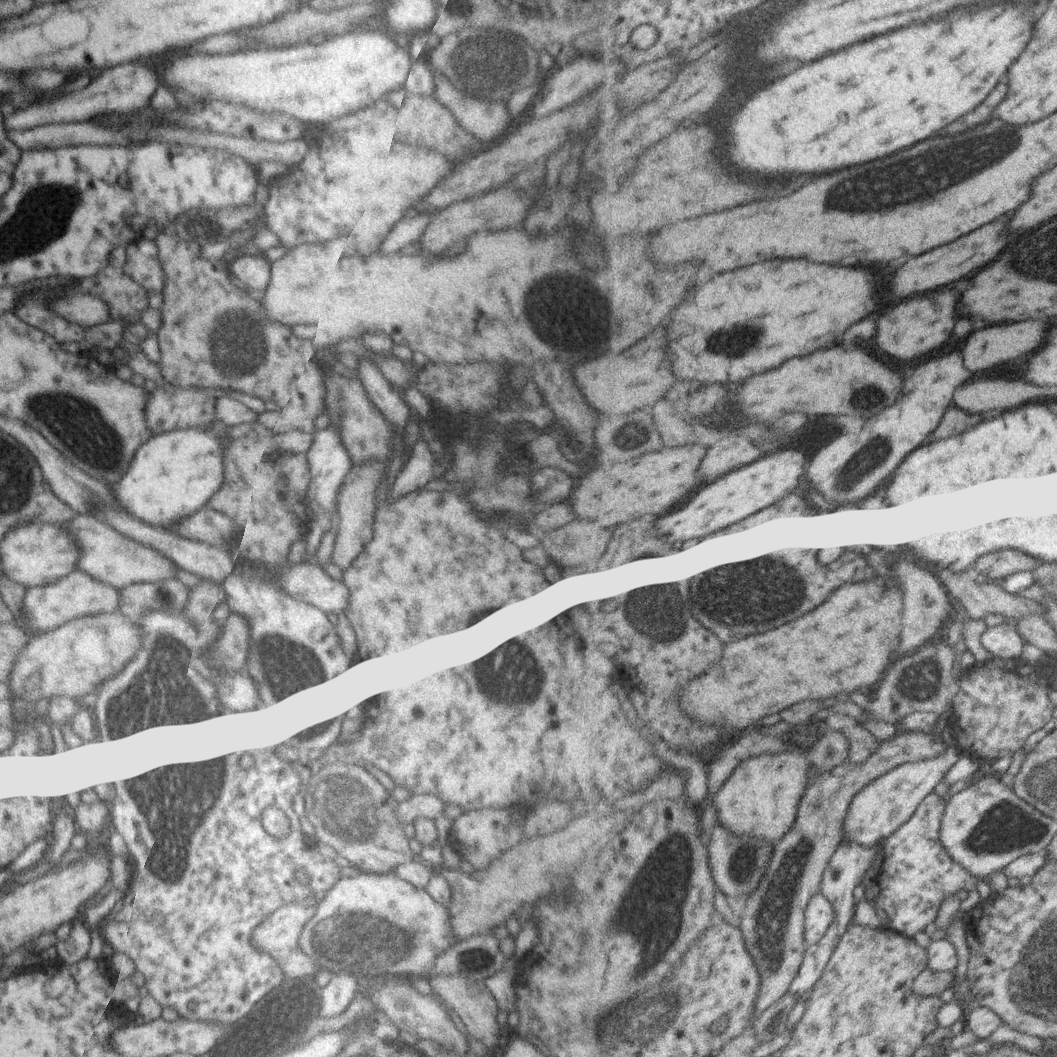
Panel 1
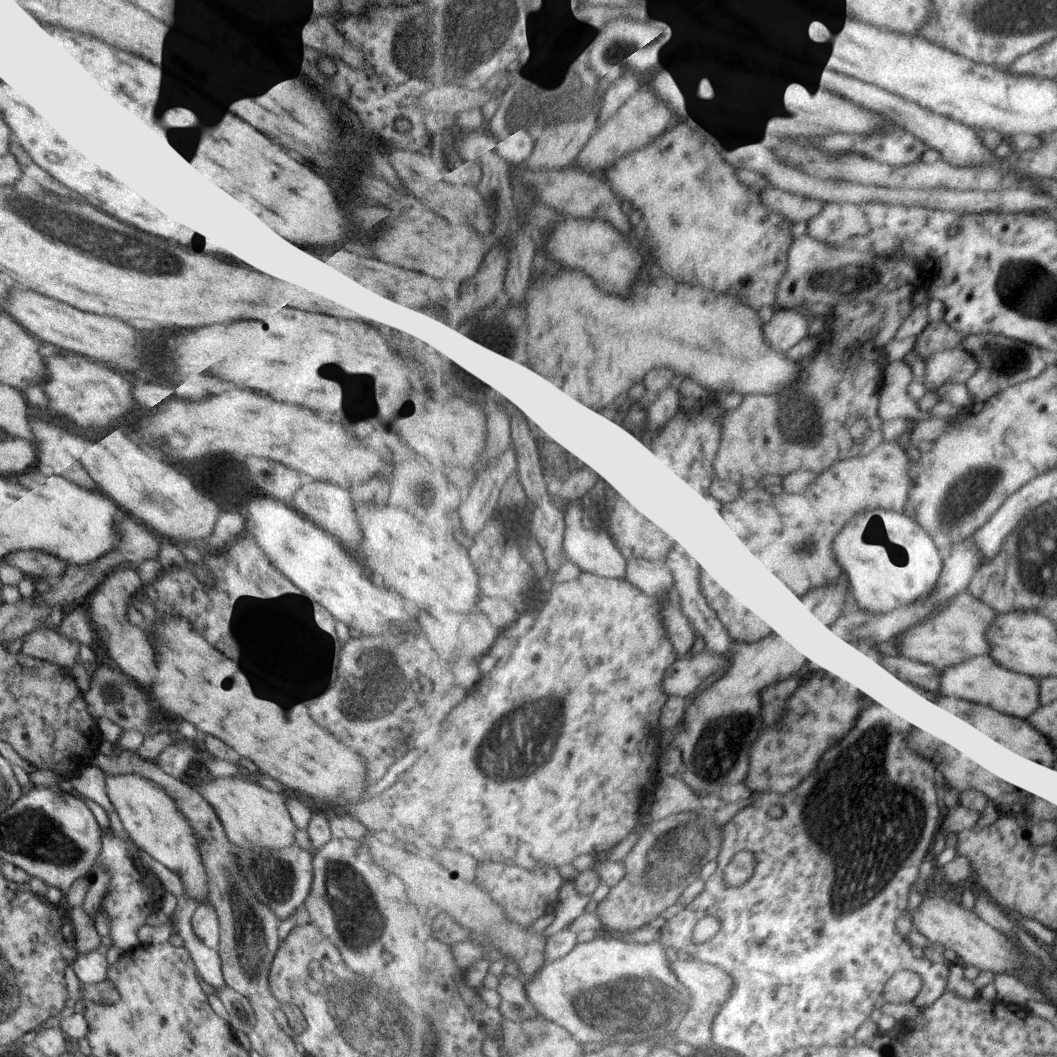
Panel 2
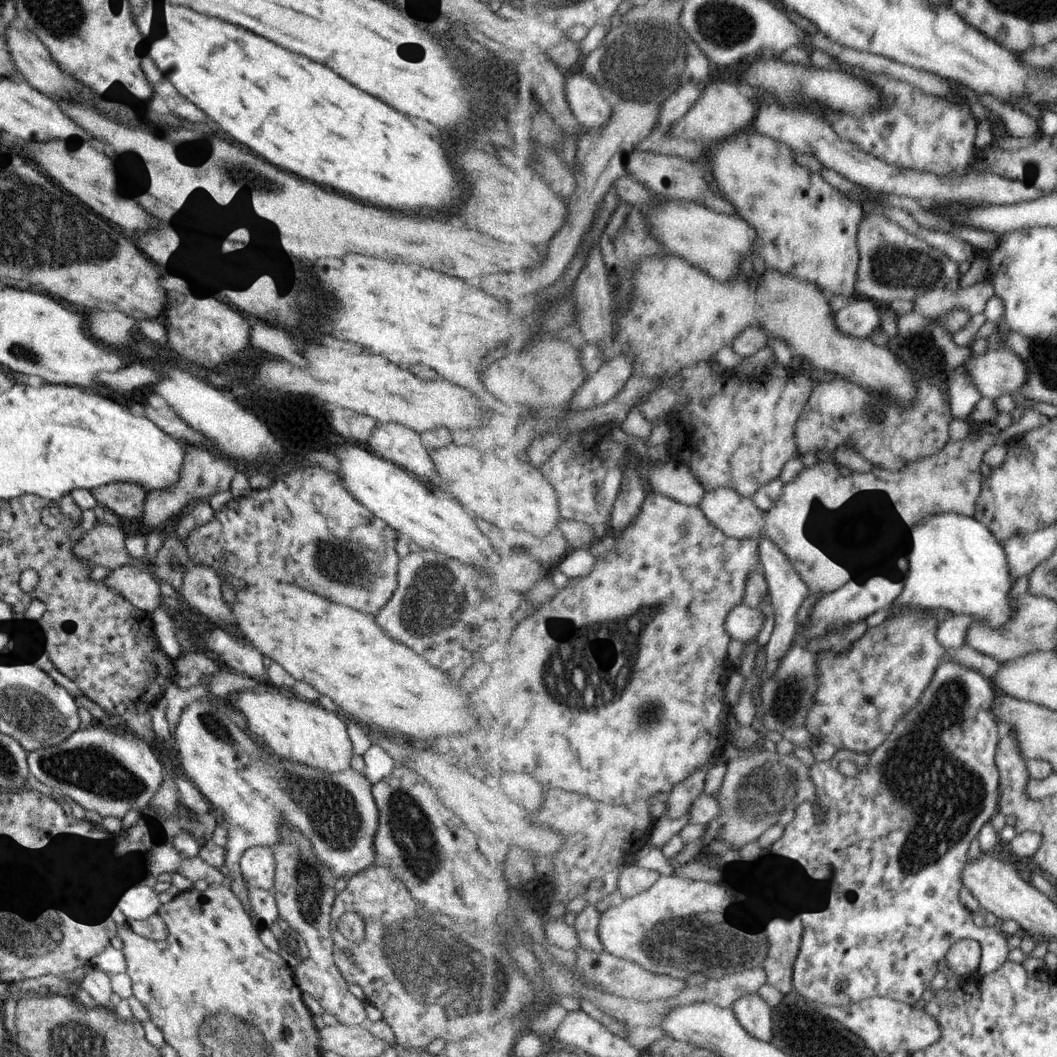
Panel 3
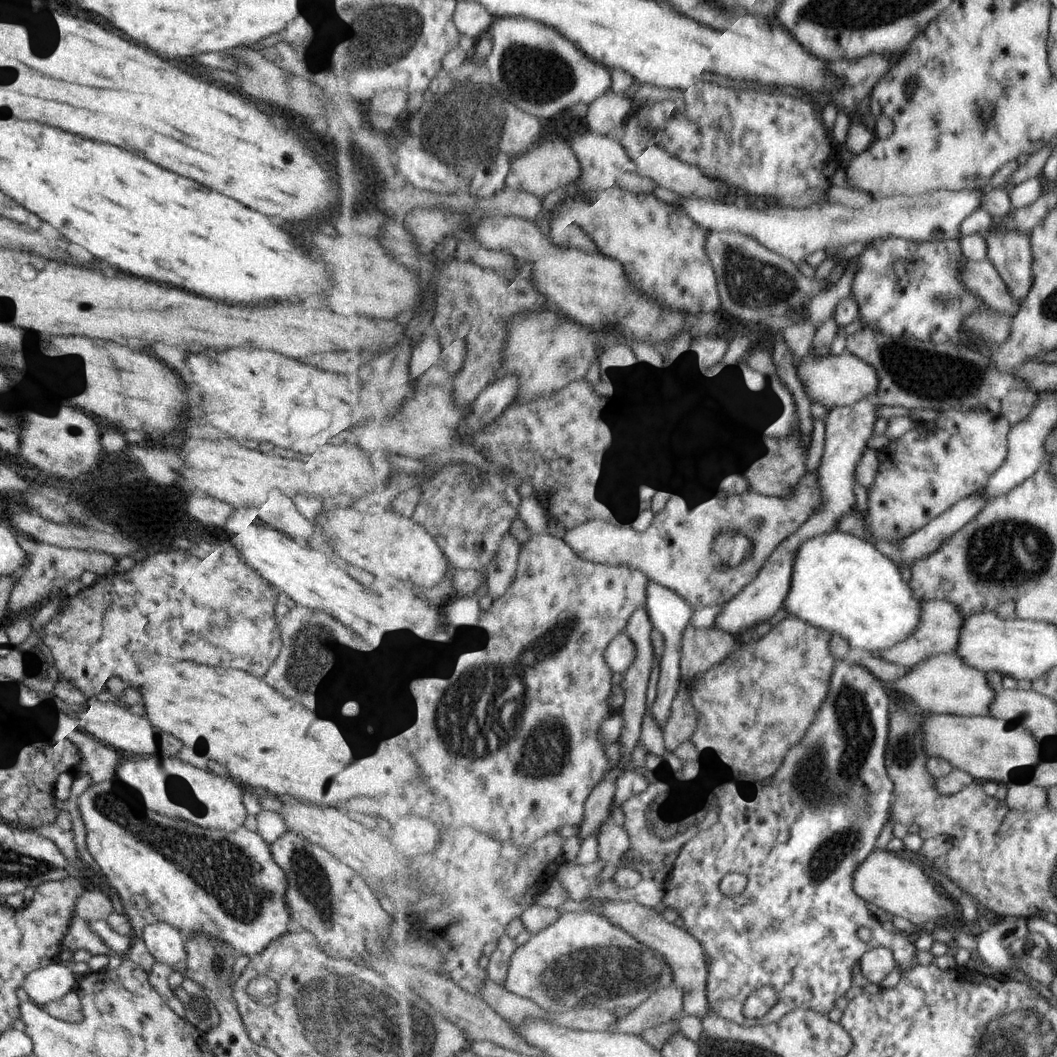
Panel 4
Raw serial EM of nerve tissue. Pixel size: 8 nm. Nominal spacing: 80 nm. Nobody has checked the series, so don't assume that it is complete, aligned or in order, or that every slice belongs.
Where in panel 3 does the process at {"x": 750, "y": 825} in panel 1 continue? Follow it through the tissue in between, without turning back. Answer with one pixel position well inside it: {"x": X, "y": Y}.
{"x": 304, "y": 733}

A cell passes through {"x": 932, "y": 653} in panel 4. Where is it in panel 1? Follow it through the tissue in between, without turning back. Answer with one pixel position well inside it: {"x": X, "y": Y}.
{"x": 113, "y": 560}

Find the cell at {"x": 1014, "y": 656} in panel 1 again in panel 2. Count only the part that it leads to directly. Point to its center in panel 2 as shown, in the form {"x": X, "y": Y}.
{"x": 45, "y": 644}

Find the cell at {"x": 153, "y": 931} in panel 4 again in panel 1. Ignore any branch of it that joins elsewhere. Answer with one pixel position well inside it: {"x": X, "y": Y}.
{"x": 818, "y": 914}

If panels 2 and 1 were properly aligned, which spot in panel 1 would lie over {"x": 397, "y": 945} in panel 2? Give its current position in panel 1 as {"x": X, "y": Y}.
{"x": 616, "y": 932}

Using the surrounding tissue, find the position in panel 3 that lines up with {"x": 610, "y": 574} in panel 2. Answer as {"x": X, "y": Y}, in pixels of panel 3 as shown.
{"x": 690, "y": 504}

